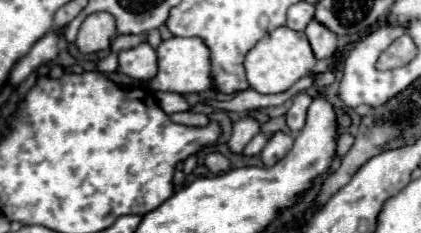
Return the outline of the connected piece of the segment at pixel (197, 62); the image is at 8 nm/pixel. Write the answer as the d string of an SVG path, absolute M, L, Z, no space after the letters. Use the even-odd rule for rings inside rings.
M170 38L158 46L158 74L150 82L150 90L188 94L196 90L194 82L212 82L210 78L210 48L198 38Z

